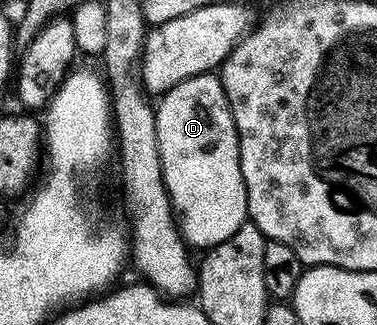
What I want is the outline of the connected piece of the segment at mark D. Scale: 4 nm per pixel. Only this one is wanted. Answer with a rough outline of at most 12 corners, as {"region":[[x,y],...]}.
{"region":[[223,81],[162,93],[157,146],[179,231],[216,248],[247,220]]}

